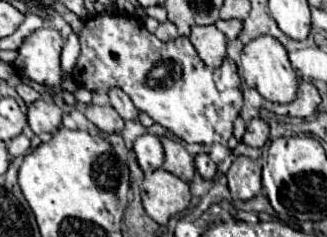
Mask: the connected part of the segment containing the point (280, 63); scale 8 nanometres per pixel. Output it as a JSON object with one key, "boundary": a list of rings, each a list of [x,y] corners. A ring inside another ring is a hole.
{"boundary":[[[259,36],[245,44],[243,56],[241,56],[241,68],[243,68],[243,78],[247,86],[255,88],[265,100],[269,102],[279,102],[287,104],[295,98],[297,94],[297,74],[291,68],[291,62],[287,58],[287,50],[281,46],[281,42],[273,36]]]}

